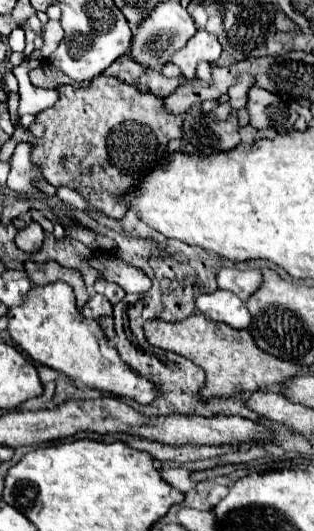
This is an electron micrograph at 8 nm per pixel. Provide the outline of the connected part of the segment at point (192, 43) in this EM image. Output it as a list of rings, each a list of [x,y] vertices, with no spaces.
[[[197,31],[189,39],[189,43],[171,57],[171,63],[175,63],[187,79],[191,79],[191,77],[195,77],[195,67],[199,61],[215,63],[219,59],[219,55],[221,55],[221,45],[215,39],[215,35],[211,35],[207,31]]]

